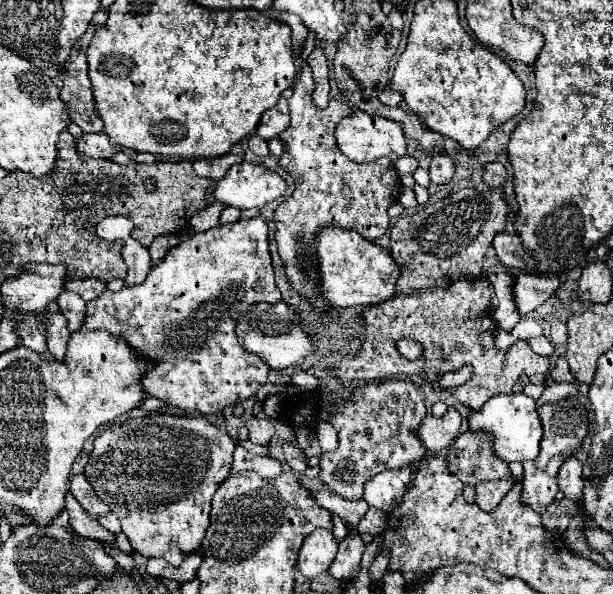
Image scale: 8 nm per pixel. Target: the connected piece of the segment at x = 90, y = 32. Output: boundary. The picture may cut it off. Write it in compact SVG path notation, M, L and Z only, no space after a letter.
M88 24L84 36L72 48L68 60L58 66L58 74L62 80L60 96L68 104L68 112L72 122L76 122L84 132L102 132L104 122L96 112L96 104L92 98L92 84L88 78L88 62L86 48L94 36L94 24Z

